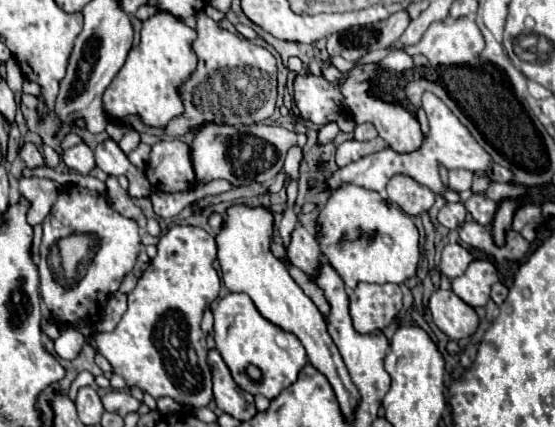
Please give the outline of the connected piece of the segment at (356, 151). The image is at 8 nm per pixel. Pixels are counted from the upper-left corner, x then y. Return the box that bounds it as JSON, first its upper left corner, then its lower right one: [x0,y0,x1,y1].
[335,137,383,167]

